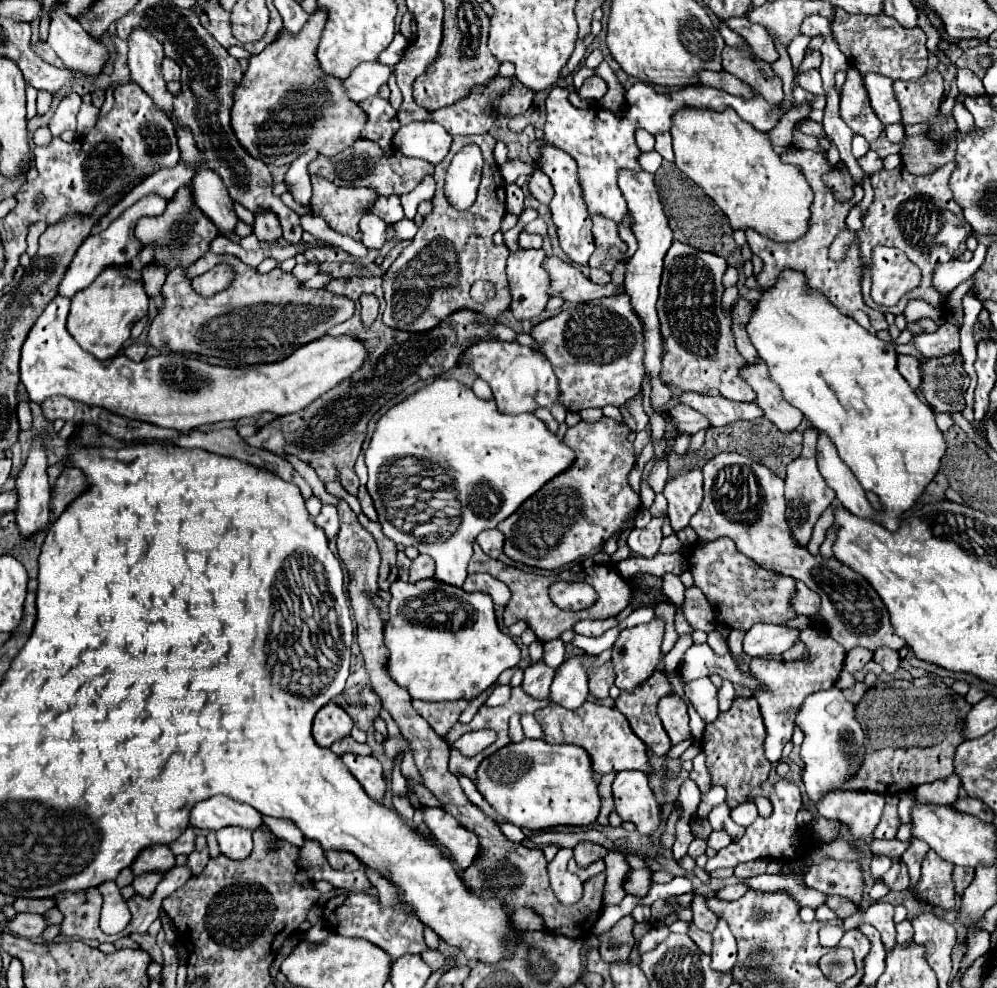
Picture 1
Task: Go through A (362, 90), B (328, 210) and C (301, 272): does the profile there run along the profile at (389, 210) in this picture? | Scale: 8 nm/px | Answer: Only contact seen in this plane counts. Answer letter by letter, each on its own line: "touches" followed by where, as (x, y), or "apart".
A: apart
B: touches (371, 205)
C: apart

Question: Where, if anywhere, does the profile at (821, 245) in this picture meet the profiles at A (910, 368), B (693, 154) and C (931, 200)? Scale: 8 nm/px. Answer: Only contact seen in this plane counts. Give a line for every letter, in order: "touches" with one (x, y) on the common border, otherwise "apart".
A: apart
B: touches (810, 207)
C: touches (832, 242)

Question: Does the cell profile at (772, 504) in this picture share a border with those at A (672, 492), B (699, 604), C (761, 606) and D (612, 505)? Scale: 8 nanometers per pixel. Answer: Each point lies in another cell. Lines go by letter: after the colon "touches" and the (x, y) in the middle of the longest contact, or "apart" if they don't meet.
A: touches (702, 498)
B: apart
C: touches (748, 556)
D: apart

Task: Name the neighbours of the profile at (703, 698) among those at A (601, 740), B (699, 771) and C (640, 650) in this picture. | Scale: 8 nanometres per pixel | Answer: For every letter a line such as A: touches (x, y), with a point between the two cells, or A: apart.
A: apart
B: apart
C: apart

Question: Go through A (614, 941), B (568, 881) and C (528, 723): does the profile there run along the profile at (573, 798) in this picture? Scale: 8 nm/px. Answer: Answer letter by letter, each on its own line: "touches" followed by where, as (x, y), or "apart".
A: apart
B: apart
C: touches (533, 739)

